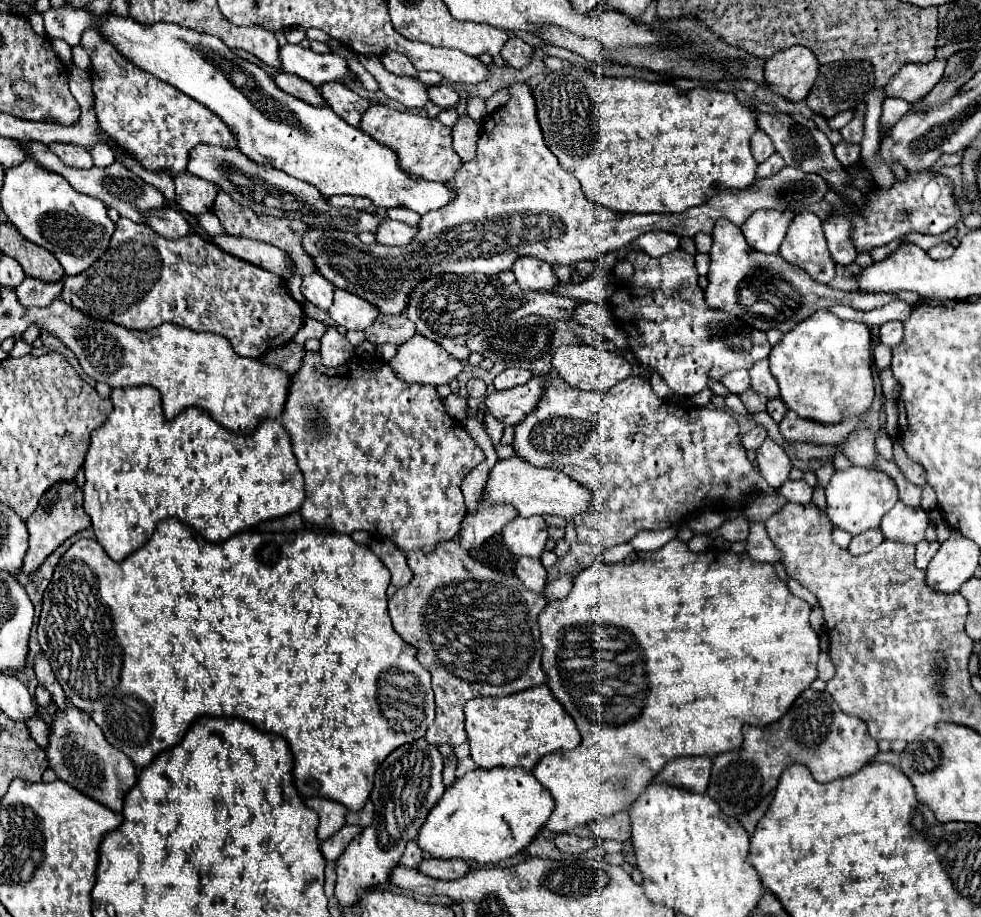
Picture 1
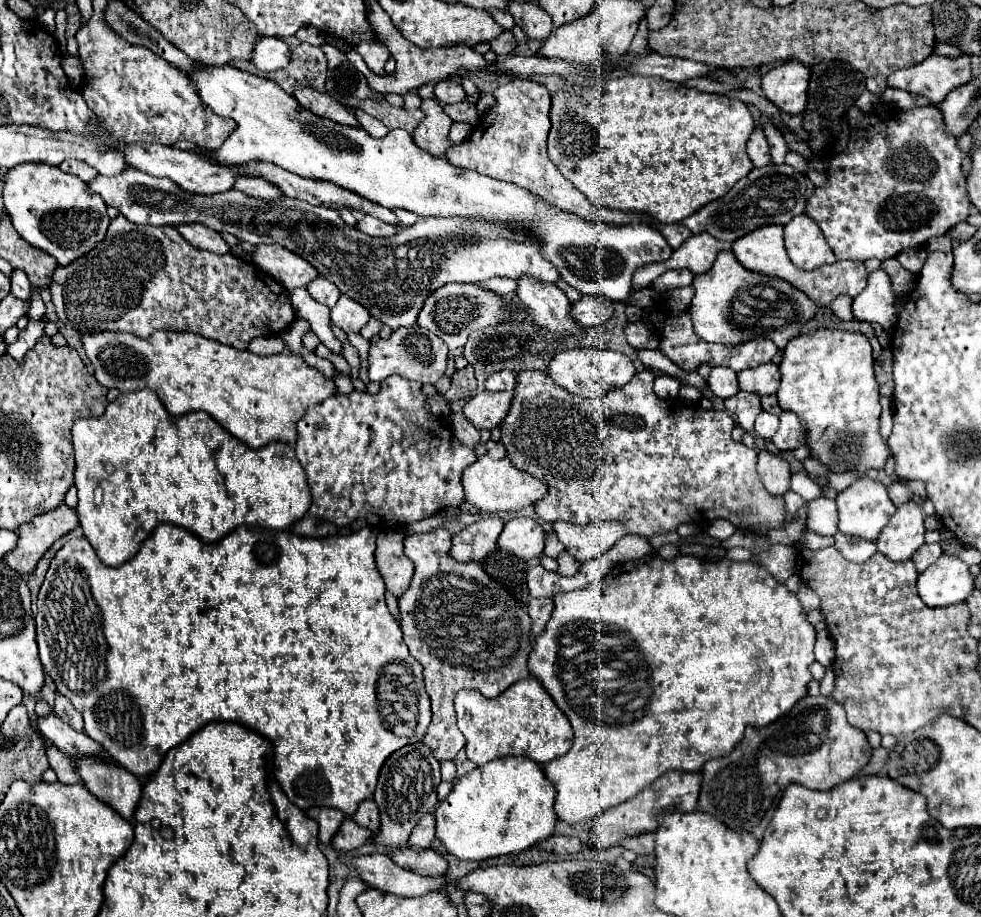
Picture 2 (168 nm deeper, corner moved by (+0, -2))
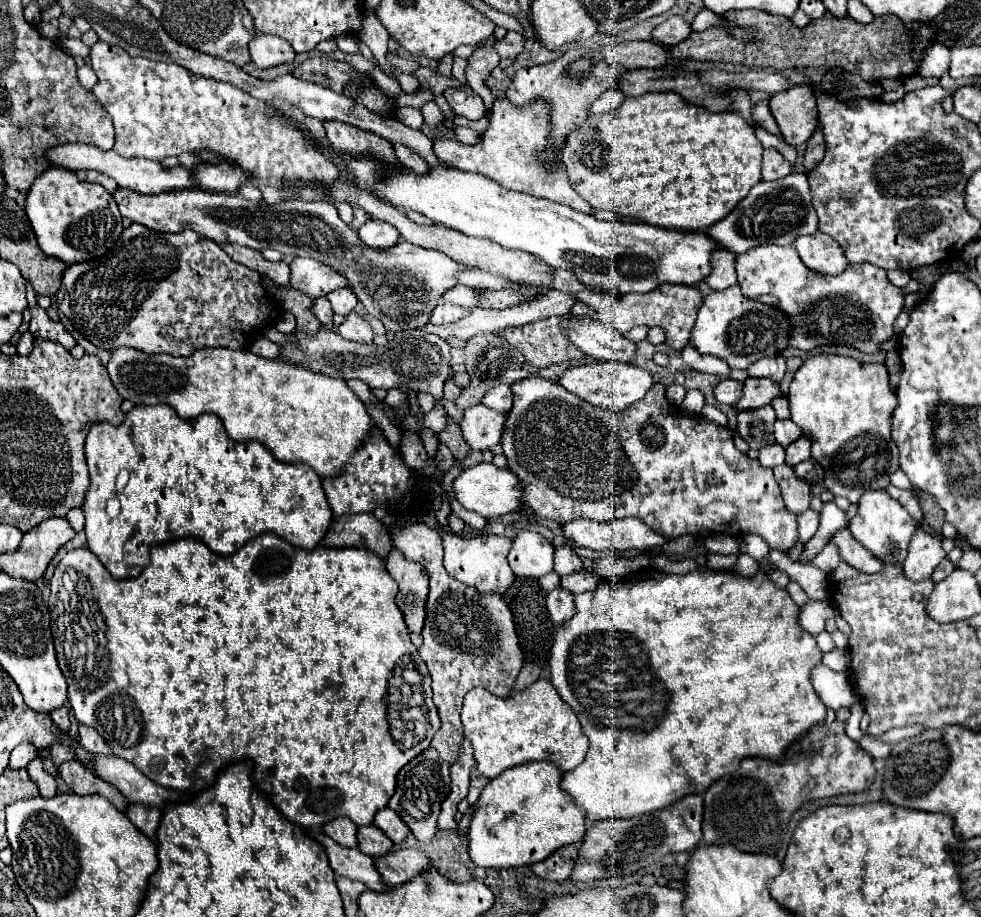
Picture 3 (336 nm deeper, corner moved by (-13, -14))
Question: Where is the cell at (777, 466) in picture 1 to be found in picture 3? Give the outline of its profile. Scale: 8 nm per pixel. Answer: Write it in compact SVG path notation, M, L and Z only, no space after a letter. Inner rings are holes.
M780 465L774 469L774 477L780 485L782 491L782 499L784 505L792 511L792 513L800 513L806 511L810 507L810 483L806 483L804 479L800 479L794 469L790 465Z

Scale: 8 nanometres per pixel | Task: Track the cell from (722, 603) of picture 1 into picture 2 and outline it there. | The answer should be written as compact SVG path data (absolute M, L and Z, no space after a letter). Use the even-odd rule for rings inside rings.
M657 555L641 561L633 563L633 567L629 569L623 569L617 577L607 575L591 581L583 589L555 595L551 619L547 621L539 639L535 641L529 663L527 663L529 671L543 683L543 687L555 699L557 707L567 715L575 731L571 751L559 759L549 761L543 767L547 779L555 785L555 791L557 791L555 811L559 819L567 823L587 823L595 819L601 811L611 809L635 797L639 791L643 791L643 787L647 787L667 771L695 773L703 767L705 761L729 755L729 751L733 751L733 747L743 739L743 731L747 727L755 727L755 729L767 727L775 719L783 717L799 699L807 695L807 683L813 679L809 673L809 665L815 661L815 655L813 655L815 629L805 619L805 613L797 595L793 595L783 583L775 581L767 569L751 561L741 563L731 559L719 559L715 563L705 563L701 559L685 557L685 555L679 555L673 561L663 561ZM609 667L619 667L623 677L619 679L599 677L599 673L605 673L605 669Z

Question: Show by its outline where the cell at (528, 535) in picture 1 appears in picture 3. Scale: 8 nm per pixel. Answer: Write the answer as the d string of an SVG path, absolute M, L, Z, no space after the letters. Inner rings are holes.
M522 529L512 543L508 563L518 577L542 577L552 571L554 547L552 543L530 529Z

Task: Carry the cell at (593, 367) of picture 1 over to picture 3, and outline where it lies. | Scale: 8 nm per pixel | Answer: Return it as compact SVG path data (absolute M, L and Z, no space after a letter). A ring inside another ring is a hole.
M598 361L590 365L578 365L564 371L560 377L560 385L564 385L570 393L578 395L580 399L596 405L620 411L624 407L630 407L638 399L642 399L648 389L654 384L653 377L642 367L636 367L632 363L620 363L620 361Z

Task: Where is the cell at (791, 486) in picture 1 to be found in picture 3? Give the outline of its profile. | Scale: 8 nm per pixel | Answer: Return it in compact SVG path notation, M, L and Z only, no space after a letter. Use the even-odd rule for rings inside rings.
M810 507L806 509L804 513L798 515L798 535L800 535L800 541L806 543L818 529L818 513Z

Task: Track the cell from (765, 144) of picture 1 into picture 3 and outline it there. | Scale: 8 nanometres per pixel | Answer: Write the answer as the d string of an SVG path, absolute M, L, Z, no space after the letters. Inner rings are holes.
M764 149L762 181L776 181L788 173L792 173L792 165L776 149Z

